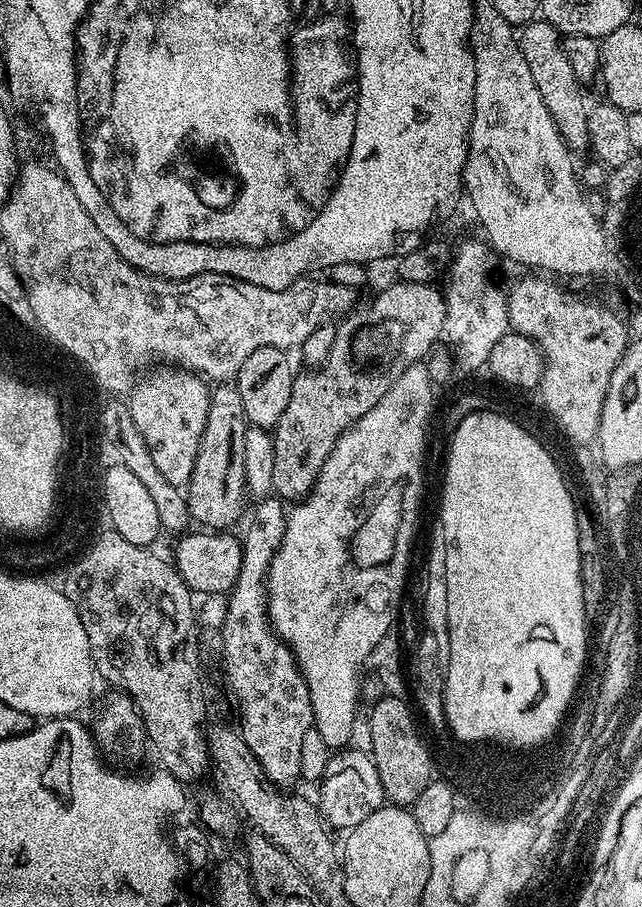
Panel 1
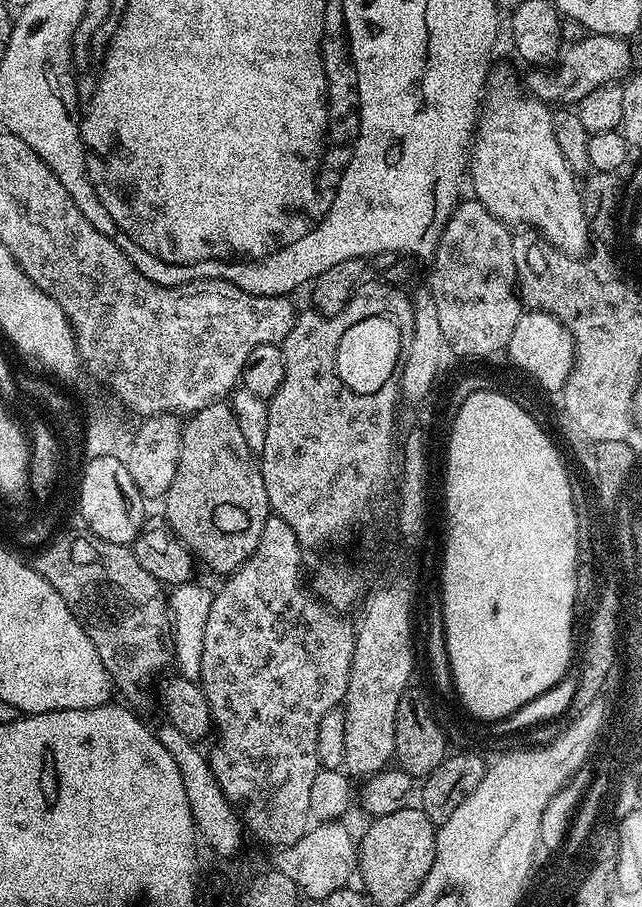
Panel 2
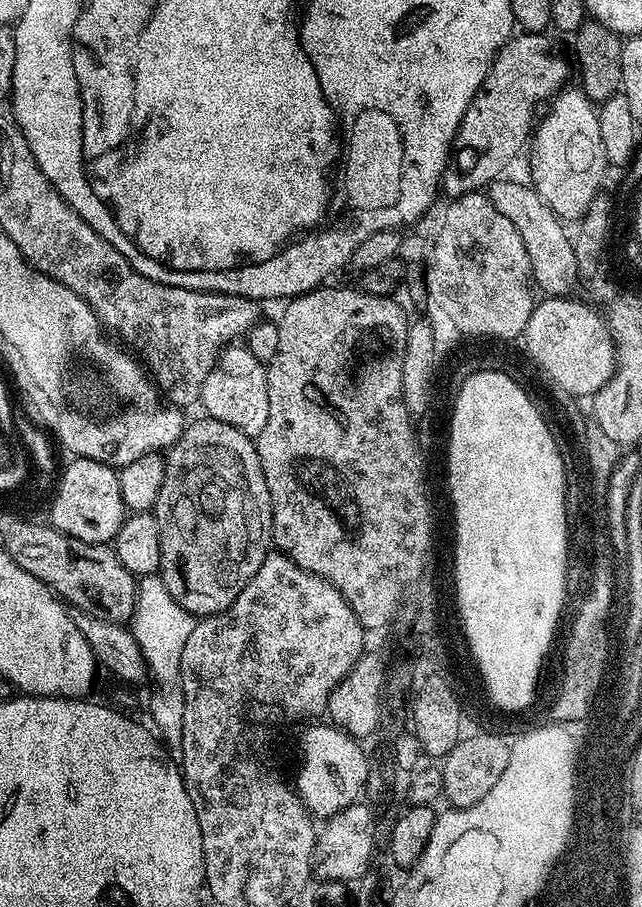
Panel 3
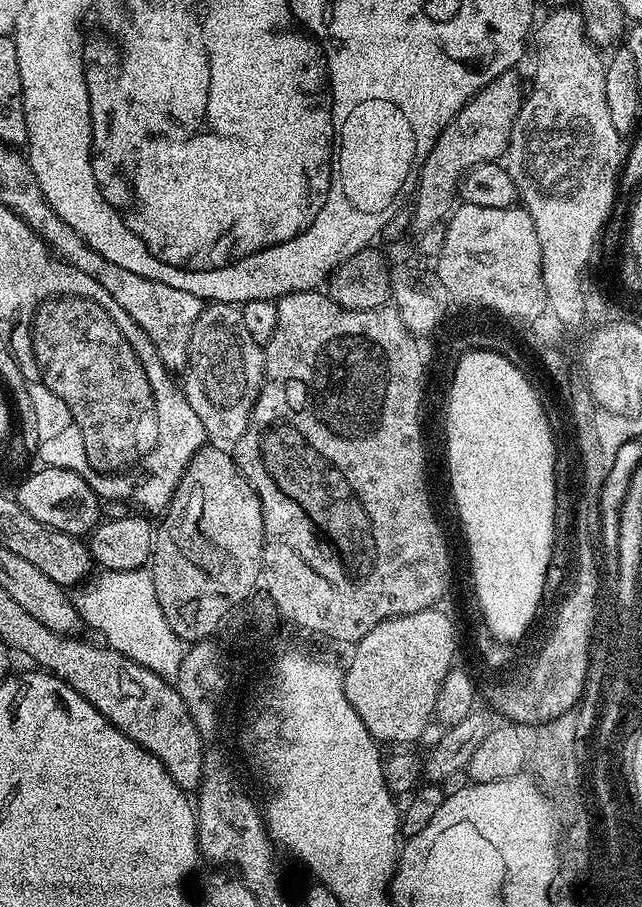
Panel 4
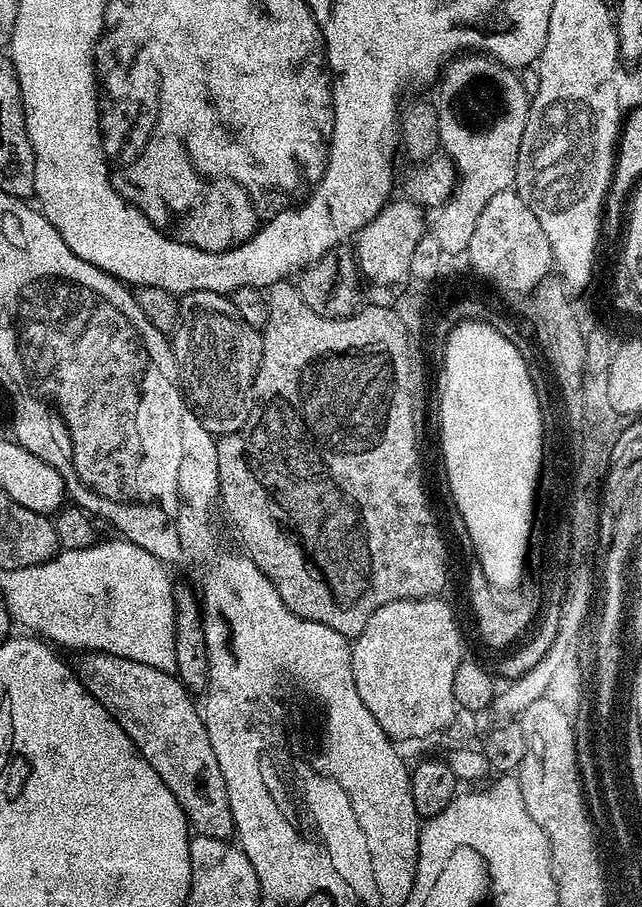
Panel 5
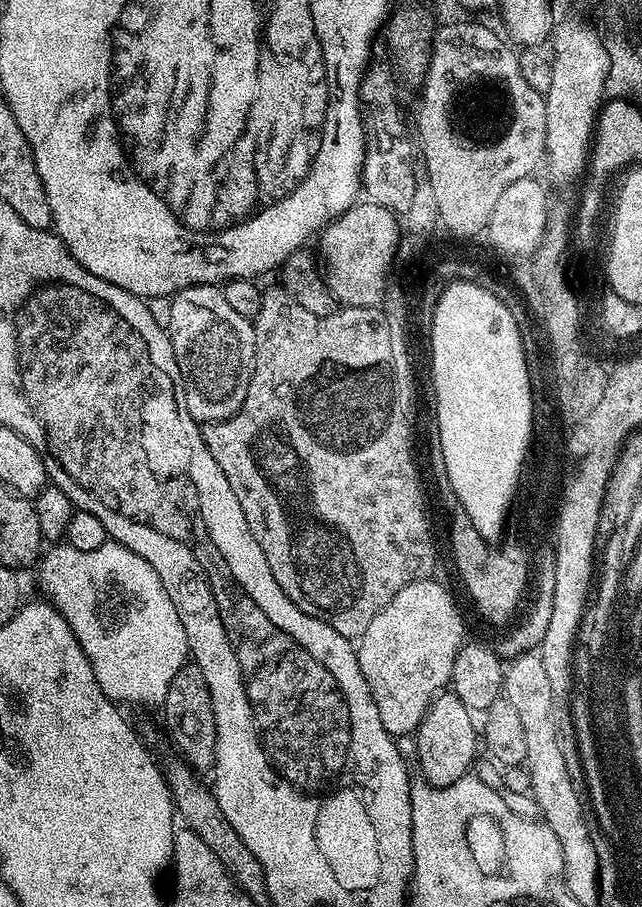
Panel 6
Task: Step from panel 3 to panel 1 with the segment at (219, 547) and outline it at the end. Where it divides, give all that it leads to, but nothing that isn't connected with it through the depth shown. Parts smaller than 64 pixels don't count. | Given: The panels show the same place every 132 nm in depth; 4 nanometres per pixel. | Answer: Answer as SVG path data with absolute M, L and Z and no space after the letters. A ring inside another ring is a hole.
M233 381L217 383L211 391L210 411L207 414L202 442L192 477L186 490L191 517L212 530L233 527L247 501L245 486L245 430L248 427L243 409L242 394Z

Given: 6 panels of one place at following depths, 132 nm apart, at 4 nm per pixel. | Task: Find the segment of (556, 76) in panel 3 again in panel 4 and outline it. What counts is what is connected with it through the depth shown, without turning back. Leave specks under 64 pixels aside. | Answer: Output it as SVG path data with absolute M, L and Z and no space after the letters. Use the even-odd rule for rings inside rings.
M515 71L504 72L490 82L468 105L453 116L452 121L431 141L426 162L419 165L420 189L412 208L412 228L422 233L437 227L452 212L458 200L460 179L479 164L499 161L505 155L511 130L518 118L522 101L520 80Z

